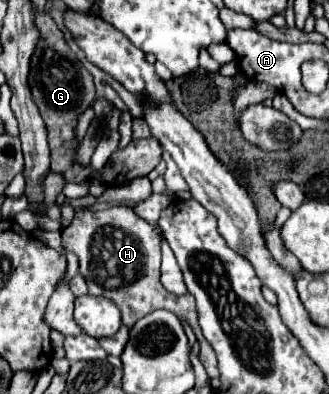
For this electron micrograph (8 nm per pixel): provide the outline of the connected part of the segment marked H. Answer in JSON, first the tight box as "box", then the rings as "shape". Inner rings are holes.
{"box":[62,206,218,370],"shape":[[[114,206],[106,210],[76,212],[76,218],[62,230],[62,246],[72,250],[80,260],[80,272],[86,278],[92,296],[110,298],[122,312],[122,324],[132,328],[136,320],[152,310],[166,308],[174,312],[182,322],[188,322],[194,330],[200,346],[199,359],[205,370],[218,370],[213,348],[202,338],[198,326],[198,314],[194,297],[188,293],[176,296],[160,282],[160,244],[162,234],[158,226],[148,224],[130,206]]]}

